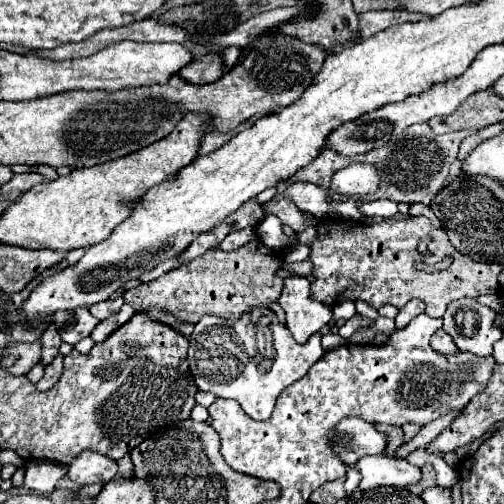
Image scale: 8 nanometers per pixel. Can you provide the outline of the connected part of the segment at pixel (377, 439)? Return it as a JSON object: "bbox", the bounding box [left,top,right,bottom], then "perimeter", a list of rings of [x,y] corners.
{"bbox":[331,416,387,466],"perimeter":[[[349,416],[337,424],[331,446],[341,462],[353,466],[361,456],[381,456],[387,446],[387,436],[375,424]]]}

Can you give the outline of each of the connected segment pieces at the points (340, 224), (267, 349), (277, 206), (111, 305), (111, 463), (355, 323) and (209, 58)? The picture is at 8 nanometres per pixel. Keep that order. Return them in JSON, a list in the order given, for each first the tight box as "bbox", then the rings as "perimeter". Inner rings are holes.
[{"bbox":[309,216,501,318],"perimeter":[[[341,216],[321,218],[317,224],[317,238],[309,244],[309,262],[313,264],[313,282],[311,296],[313,300],[333,308],[345,300],[357,302],[365,300],[373,308],[381,308],[391,304],[395,308],[403,308],[409,300],[417,298],[427,306],[427,314],[431,318],[441,318],[449,302],[463,296],[481,296],[481,294],[497,294],[497,276],[501,272],[501,264],[485,264],[473,262],[469,256],[461,254],[447,238],[445,230],[433,228],[433,224],[423,216],[411,216],[407,220],[381,220],[379,224],[363,224],[355,220],[345,220]],[[445,256],[451,256],[453,262],[445,270],[435,270],[435,264]]]},{"bbox":[189,308,325,420],"perimeter":[[[255,308],[237,322],[205,316],[195,324],[189,342],[189,370],[197,388],[237,400],[253,420],[267,420],[287,384],[301,380],[325,352],[321,334],[311,336],[309,342],[301,346],[289,330],[279,324],[275,312],[267,308]]]},{"bbox":[261,198,307,232],"perimeter":[[[273,198],[273,200],[263,204],[261,208],[263,208],[264,216],[274,214],[283,224],[289,224],[295,232],[299,232],[307,226],[305,214],[289,198]]]},{"bbox":[89,298,123,320],"perimeter":[[[115,298],[115,300],[105,300],[105,302],[99,302],[99,304],[93,304],[89,308],[89,312],[97,318],[97,320],[105,320],[113,314],[117,314],[123,306],[123,298]]]},{"bbox":[67,452,117,486],"perimeter":[[[83,452],[71,464],[67,476],[77,482],[79,486],[95,484],[95,482],[109,482],[117,474],[117,462],[109,456],[97,452]]]},{"bbox":[339,316,371,338],"perimeter":[[[353,316],[353,318],[349,318],[341,328],[339,328],[339,336],[343,336],[343,338],[349,338],[353,332],[357,332],[361,326],[369,326],[371,324],[371,320],[369,318],[361,318],[361,316]]]},{"bbox":[177,54,221,84],"perimeter":[[[205,54],[193,60],[193,64],[187,64],[185,68],[181,68],[177,76],[181,76],[183,80],[189,80],[191,84],[209,84],[213,80],[219,80],[221,78],[221,56]]]}]

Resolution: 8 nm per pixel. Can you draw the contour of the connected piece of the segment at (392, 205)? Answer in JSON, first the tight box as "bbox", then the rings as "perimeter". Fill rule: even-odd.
{"bbox":[361,200,397,218],"perimeter":[[[373,200],[373,202],[361,202],[361,212],[365,216],[383,216],[383,218],[391,218],[395,216],[397,210],[397,202],[393,200]]]}

